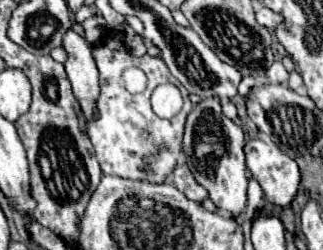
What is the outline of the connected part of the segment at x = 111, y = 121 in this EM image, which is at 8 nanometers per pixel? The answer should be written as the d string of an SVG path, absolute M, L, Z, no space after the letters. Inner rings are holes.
M102 37L92 45L92 55L96 59L100 71L100 95L96 101L98 115L88 119L86 133L94 145L96 159L102 167L102 173L116 175L132 181L148 181L148 183L172 183L172 171L176 169L182 155L182 133L186 125L186 117L192 109L192 101L182 83L172 77L166 63L158 57L134 57L122 39L118 37ZM128 67L138 67L148 77L148 87L142 93L128 93L122 83L122 73ZM160 83L172 83L182 91L184 107L172 119L160 119L154 115L150 107L150 93Z

